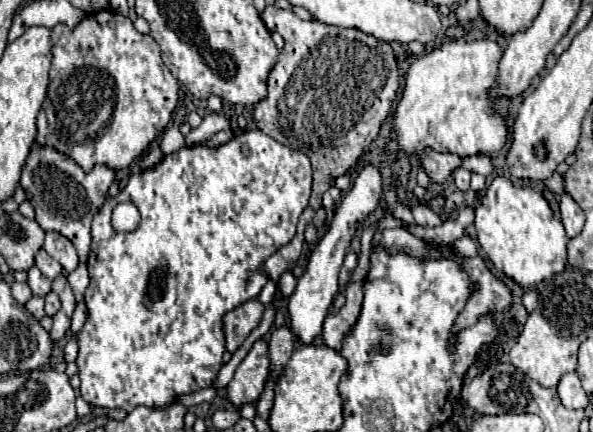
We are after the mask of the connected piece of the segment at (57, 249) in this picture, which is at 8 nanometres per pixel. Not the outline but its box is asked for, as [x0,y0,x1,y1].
[44,233,78,273]

